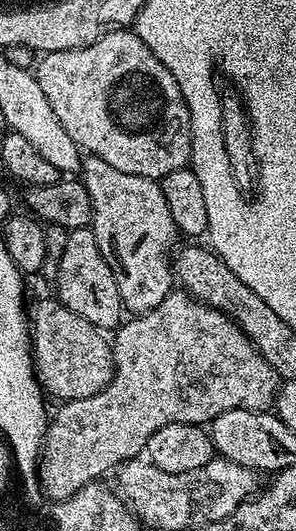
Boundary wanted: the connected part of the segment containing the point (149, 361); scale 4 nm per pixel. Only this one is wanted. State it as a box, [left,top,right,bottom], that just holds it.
[37,291,279,503]

